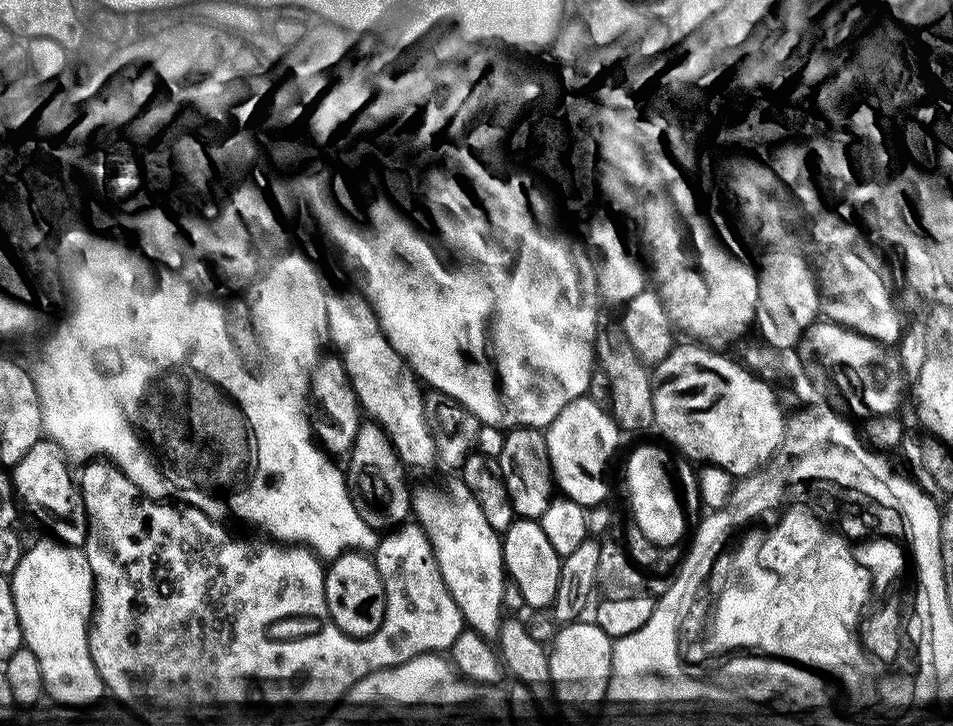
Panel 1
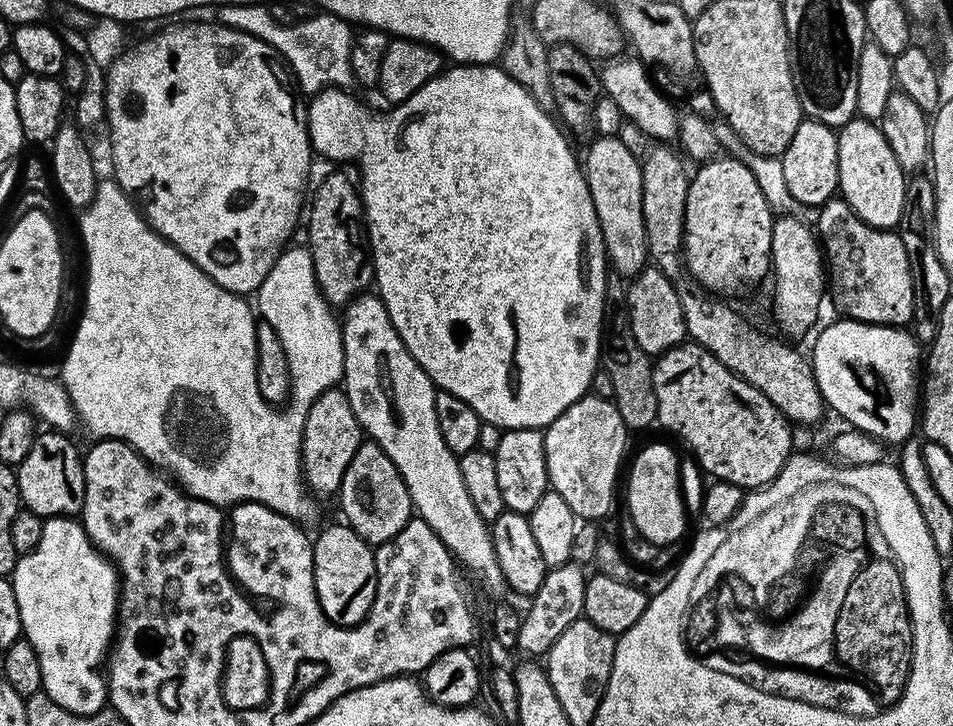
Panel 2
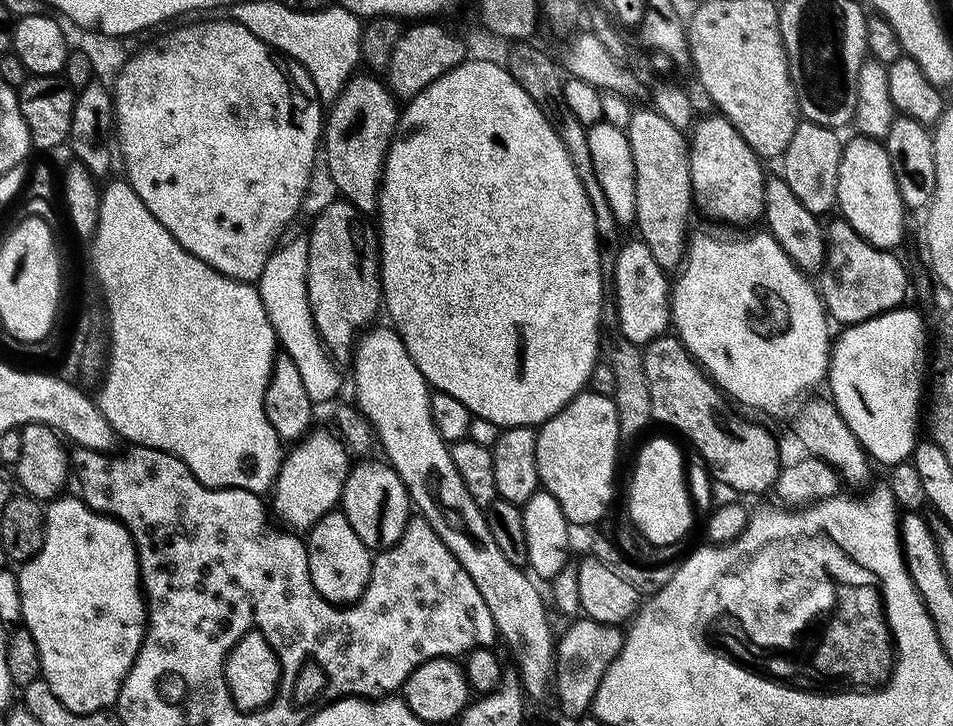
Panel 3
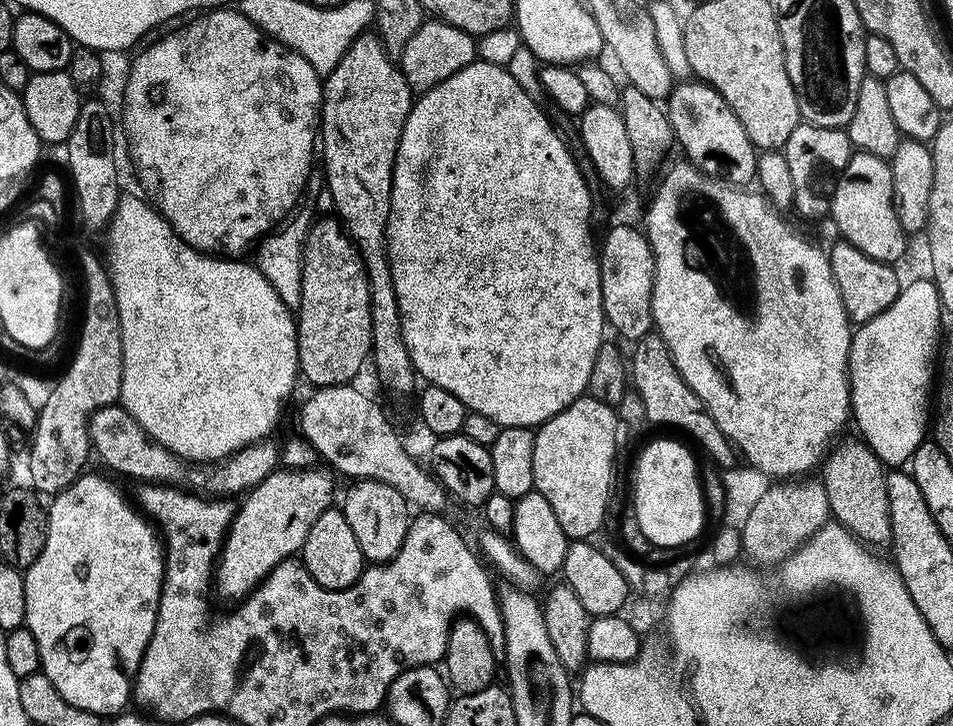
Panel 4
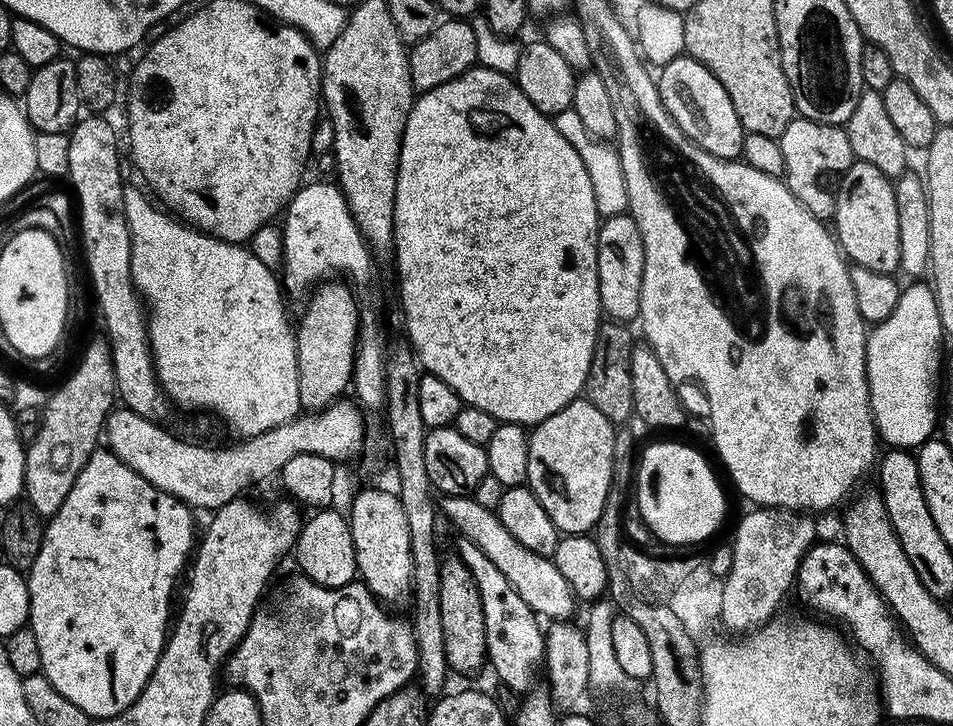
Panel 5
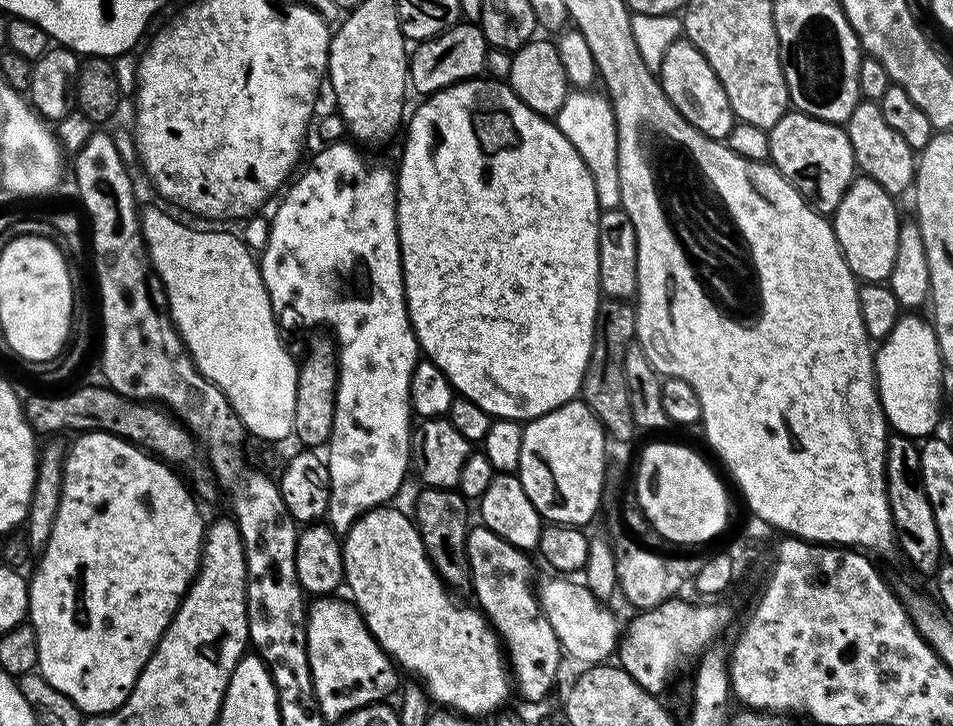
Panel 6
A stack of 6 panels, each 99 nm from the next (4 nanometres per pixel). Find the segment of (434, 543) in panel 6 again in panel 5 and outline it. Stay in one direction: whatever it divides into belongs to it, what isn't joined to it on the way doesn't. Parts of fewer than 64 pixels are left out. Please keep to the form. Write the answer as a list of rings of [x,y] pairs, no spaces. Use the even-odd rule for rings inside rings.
[[[457,555],[443,557],[439,568],[440,616],[443,647],[447,667],[454,673],[472,674],[478,671],[488,656],[487,617],[474,574]]]

